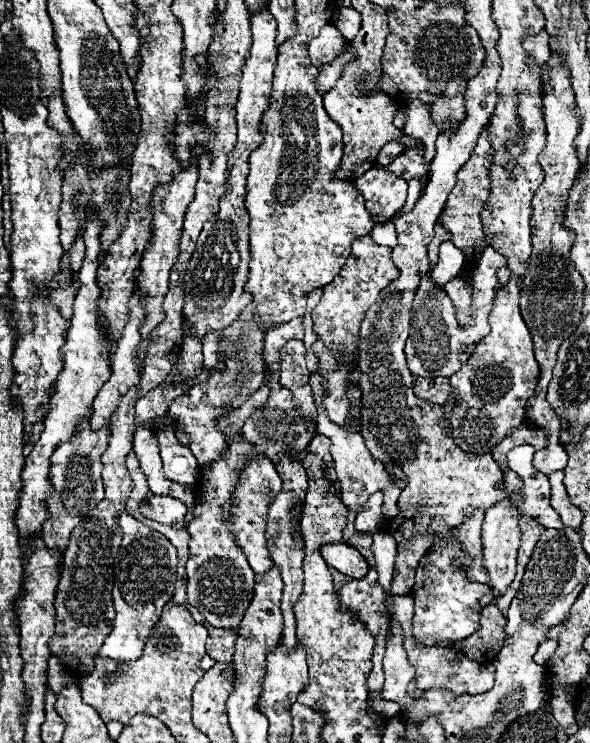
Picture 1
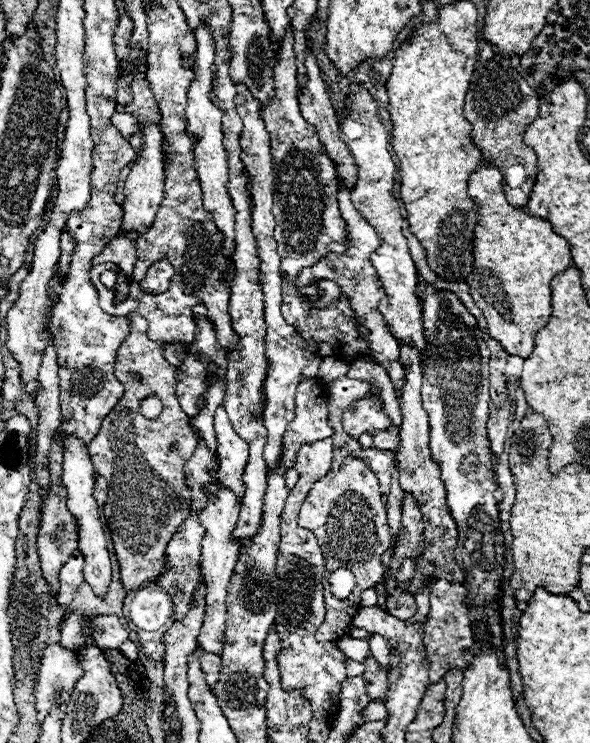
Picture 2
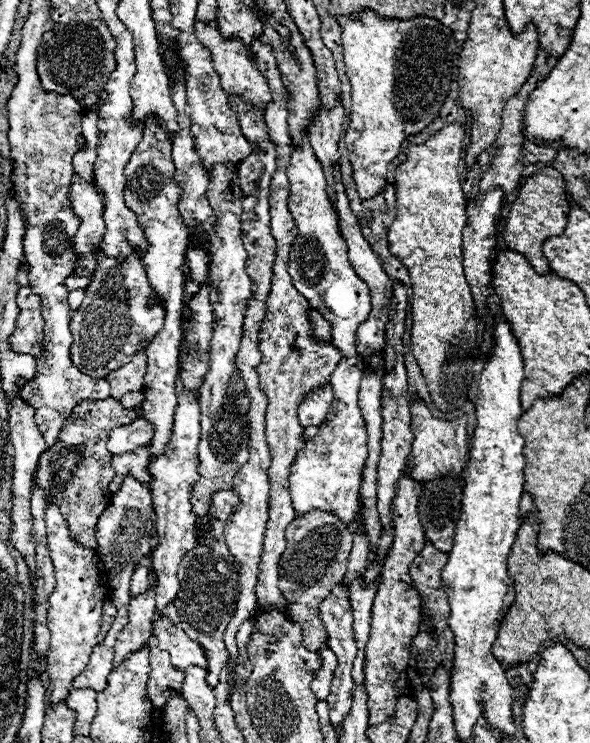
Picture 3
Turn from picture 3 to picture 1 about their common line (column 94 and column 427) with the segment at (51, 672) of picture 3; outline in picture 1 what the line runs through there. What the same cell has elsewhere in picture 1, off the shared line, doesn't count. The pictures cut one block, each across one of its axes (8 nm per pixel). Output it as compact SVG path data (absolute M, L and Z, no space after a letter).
M446 542L444 548L438 550L428 550L422 560L420 566L416 568L416 582L414 582L414 638L424 644L424 646L448 646L448 640L462 640L468 638L470 634L474 634L474 630L478 630L478 614L482 612L484 606L490 604L492 594L490 588L486 584L480 582L470 582L466 578L466 566L470 564L470 558L466 556L466 552L460 550L458 542Z

